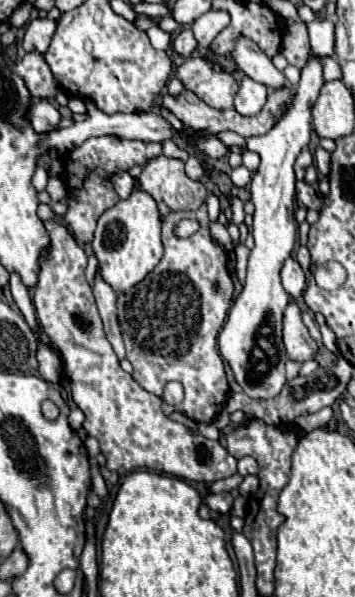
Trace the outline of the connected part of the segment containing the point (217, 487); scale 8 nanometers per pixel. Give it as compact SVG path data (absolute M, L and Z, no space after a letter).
M235 474L231 478L223 478L223 480L215 482L215 484L211 484L209 486L209 492L231 492L231 490L239 488L241 482L243 482L243 476L241 474Z

